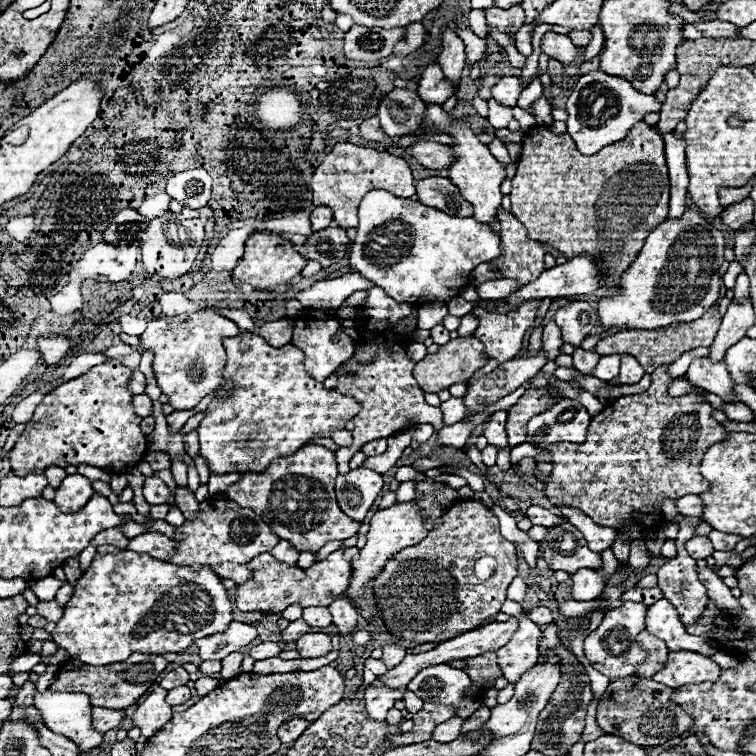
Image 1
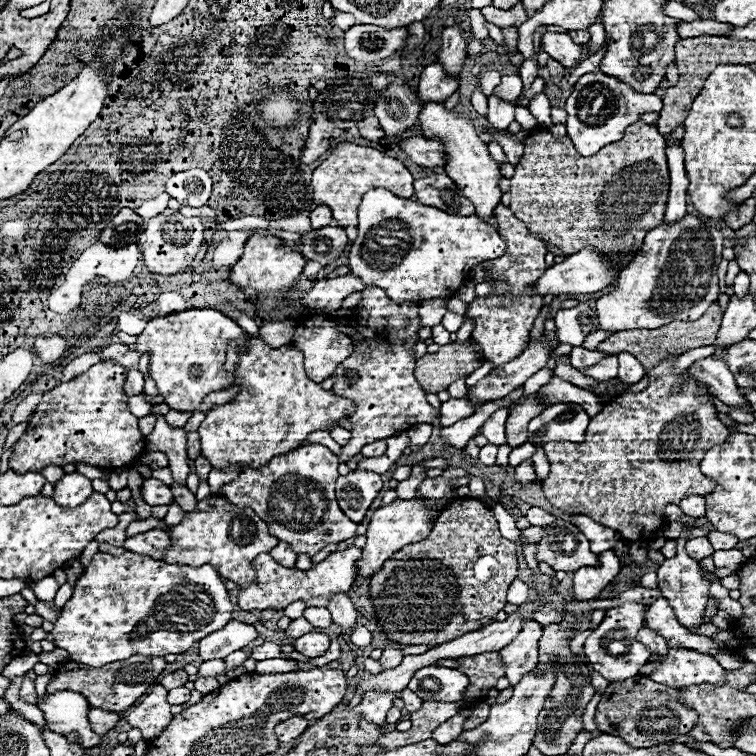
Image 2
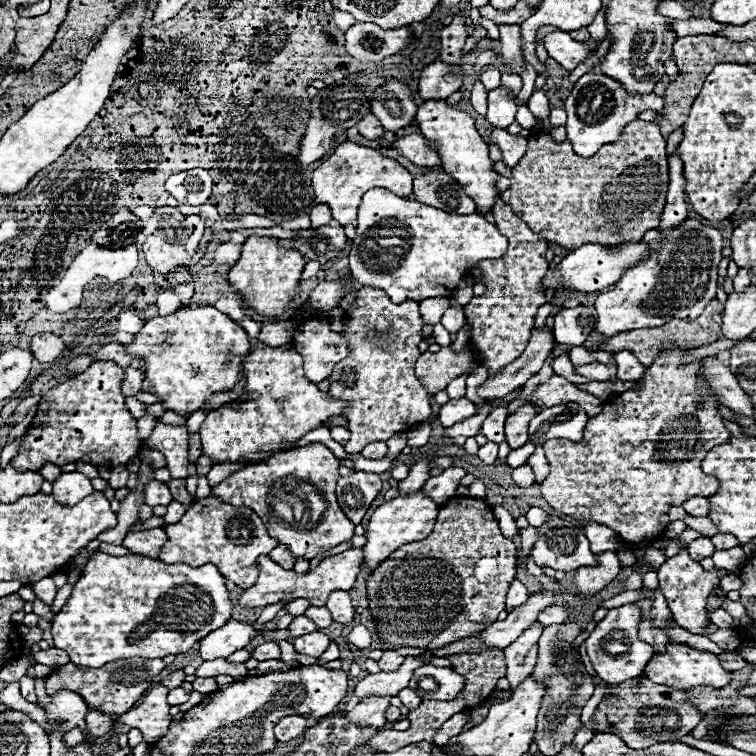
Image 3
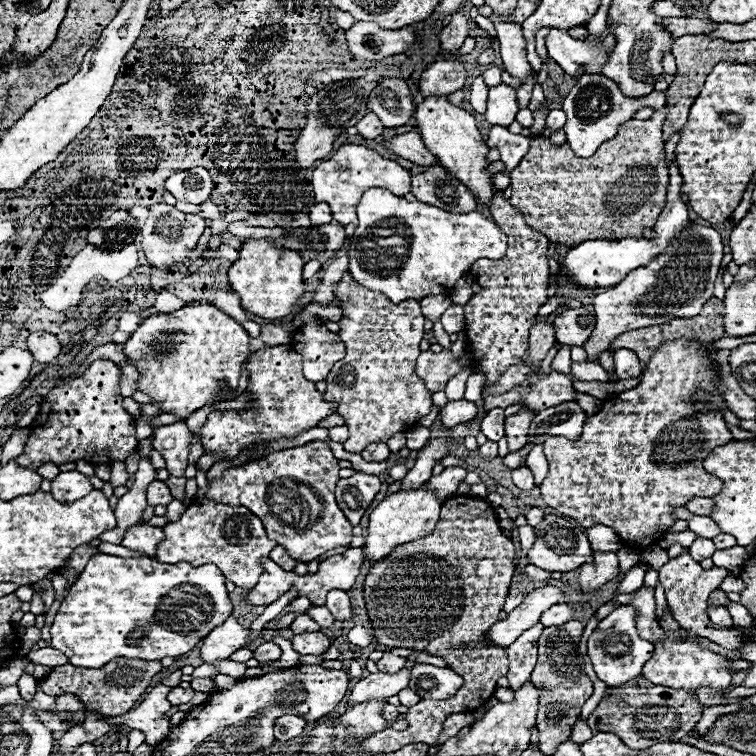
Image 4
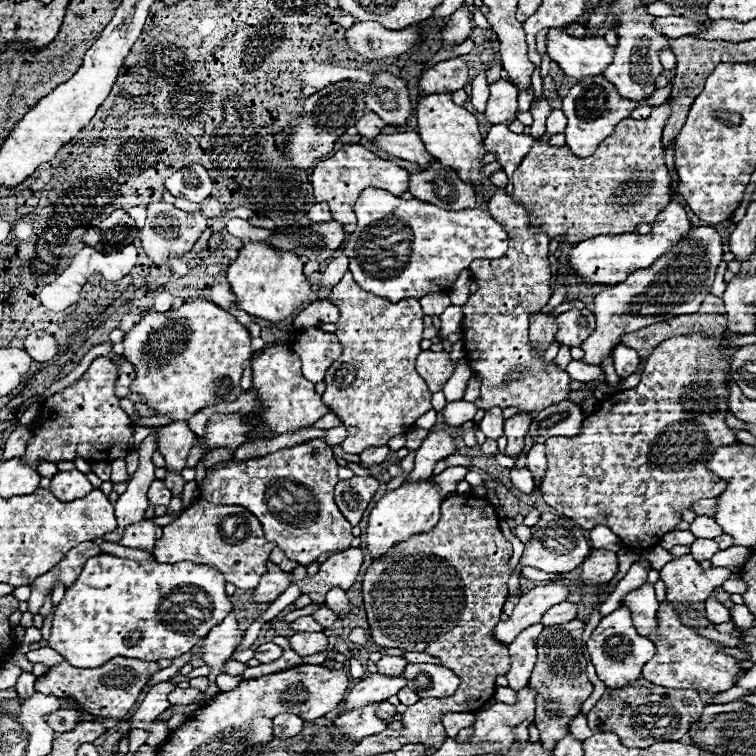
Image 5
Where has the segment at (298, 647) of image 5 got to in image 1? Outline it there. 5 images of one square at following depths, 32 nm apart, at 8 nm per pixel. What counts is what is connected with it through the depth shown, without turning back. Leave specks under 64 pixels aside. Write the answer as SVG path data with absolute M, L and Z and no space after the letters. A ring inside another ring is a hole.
M308 632L296 640L296 650L302 654L302 658L326 656L332 650L330 636L320 632Z

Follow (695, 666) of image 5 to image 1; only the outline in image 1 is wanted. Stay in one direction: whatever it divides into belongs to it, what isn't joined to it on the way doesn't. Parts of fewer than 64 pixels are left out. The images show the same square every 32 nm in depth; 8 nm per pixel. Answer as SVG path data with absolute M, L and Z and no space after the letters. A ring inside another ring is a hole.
M670 652L664 668L654 674L656 682L666 684L668 688L680 688L686 684L700 684L700 682L718 682L722 668L704 654L698 652Z

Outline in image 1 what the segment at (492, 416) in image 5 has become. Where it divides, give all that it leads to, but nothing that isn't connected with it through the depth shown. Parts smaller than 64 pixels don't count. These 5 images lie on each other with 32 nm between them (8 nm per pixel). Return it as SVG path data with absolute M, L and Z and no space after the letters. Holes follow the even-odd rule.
M508 410L494 412L492 420L486 424L486 430L484 430L484 436L488 438L488 442L494 444L498 450L508 446L508 436L504 430L506 428L506 416L508 416Z

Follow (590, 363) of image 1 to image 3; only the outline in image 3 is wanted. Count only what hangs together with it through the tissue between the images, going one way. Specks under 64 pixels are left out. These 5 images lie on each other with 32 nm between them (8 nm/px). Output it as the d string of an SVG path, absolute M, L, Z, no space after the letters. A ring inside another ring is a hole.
M583 346L572 347L569 351L570 360L575 366L590 364L592 362L603 363L607 360L608 355L612 354L606 351L590 352Z

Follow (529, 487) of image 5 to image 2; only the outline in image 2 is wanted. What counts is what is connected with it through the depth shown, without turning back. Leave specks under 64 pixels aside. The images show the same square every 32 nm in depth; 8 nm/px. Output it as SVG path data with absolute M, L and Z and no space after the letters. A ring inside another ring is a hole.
M526 460L526 462L522 462L520 466L514 468L514 478L520 484L532 484L534 482L534 468L532 468L530 460Z

